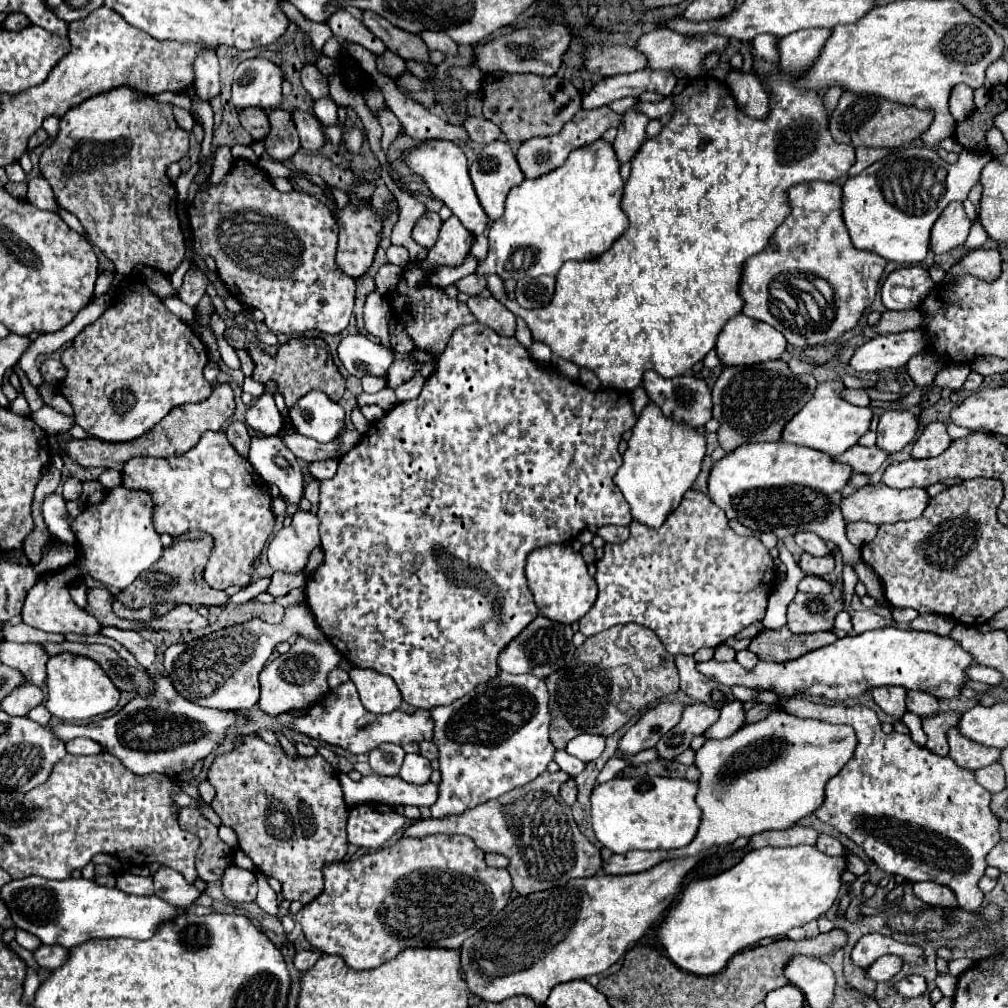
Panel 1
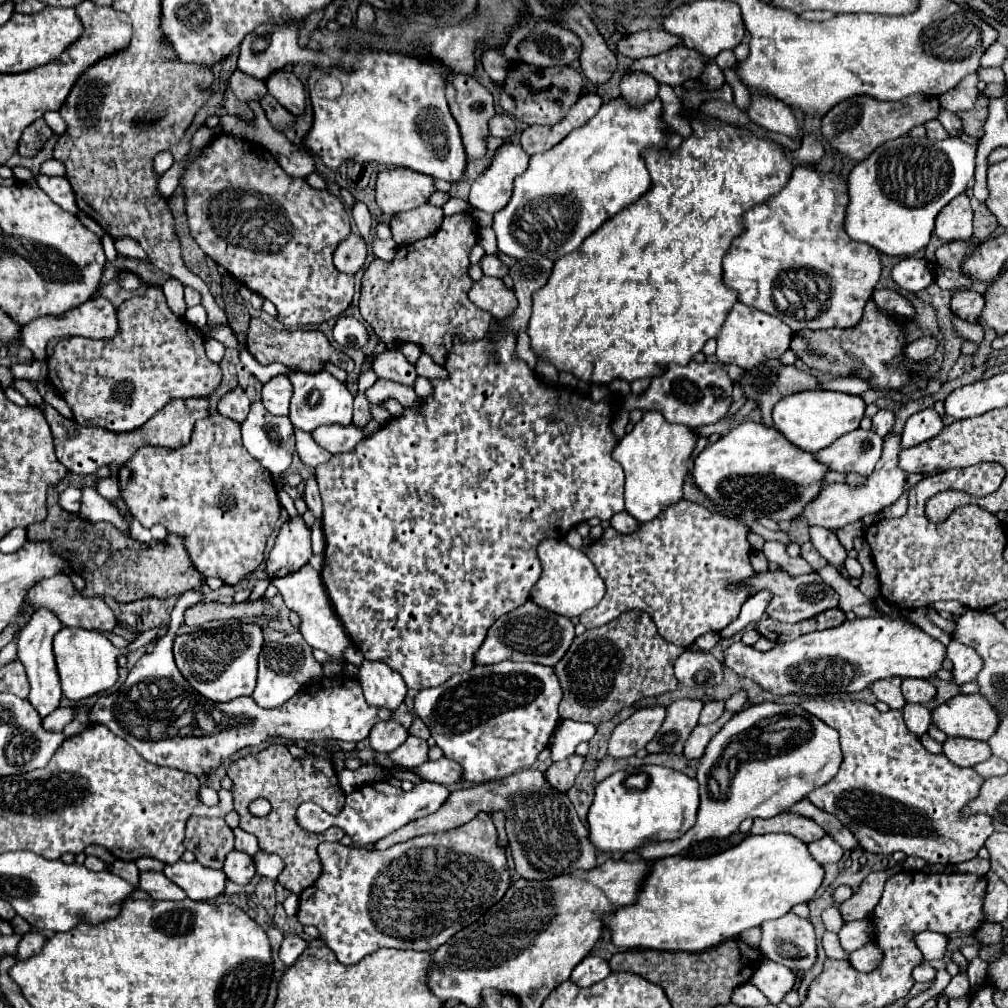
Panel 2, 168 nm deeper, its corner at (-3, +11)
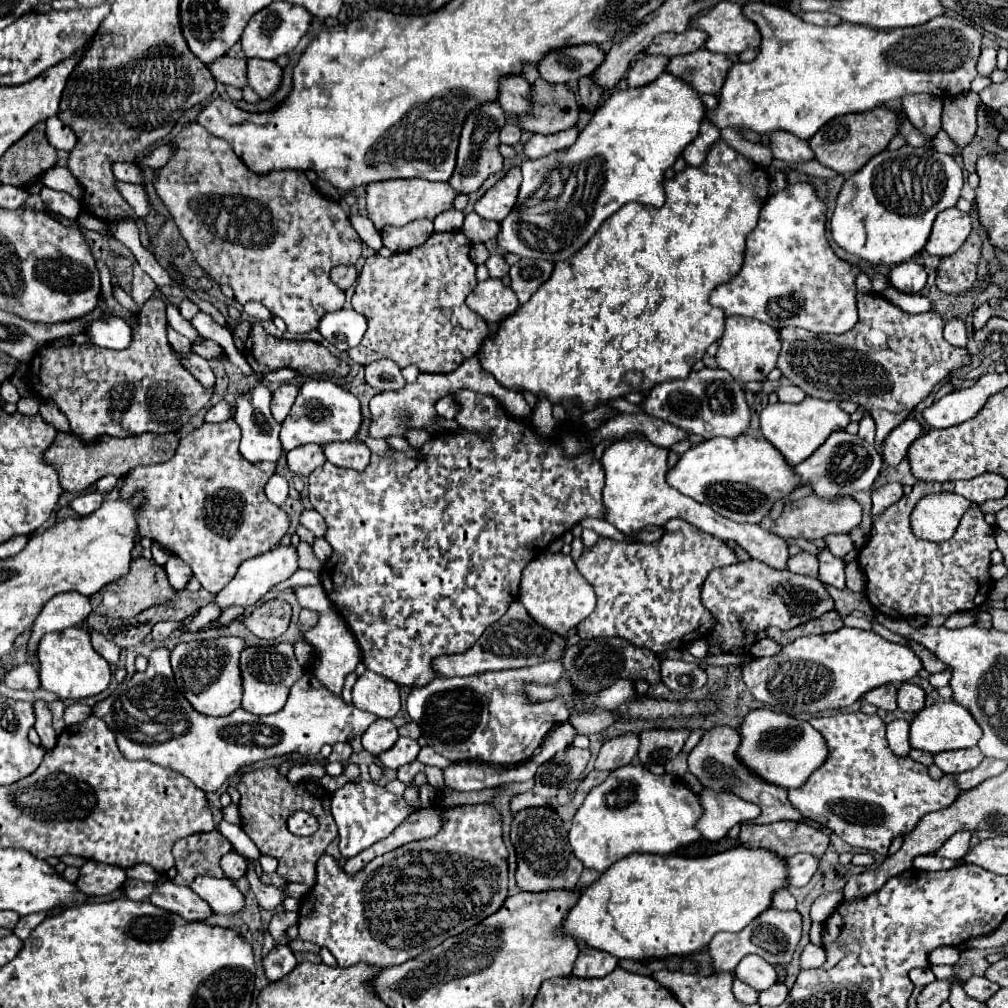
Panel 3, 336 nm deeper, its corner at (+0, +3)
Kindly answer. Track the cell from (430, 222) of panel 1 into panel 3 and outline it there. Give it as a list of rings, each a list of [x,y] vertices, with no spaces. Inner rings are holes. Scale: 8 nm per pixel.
[[[431,219],[411,221],[409,225],[403,225],[403,227],[385,227],[381,231],[383,245],[387,249],[391,249],[393,253],[401,253],[401,251],[409,251],[413,247],[419,247],[431,235],[433,235],[433,221]]]

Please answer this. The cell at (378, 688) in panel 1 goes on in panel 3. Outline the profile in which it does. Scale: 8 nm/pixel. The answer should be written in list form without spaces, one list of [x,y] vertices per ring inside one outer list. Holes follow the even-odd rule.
[[[365,671],[353,687],[353,705],[361,711],[393,719],[399,711],[399,685],[383,675]]]

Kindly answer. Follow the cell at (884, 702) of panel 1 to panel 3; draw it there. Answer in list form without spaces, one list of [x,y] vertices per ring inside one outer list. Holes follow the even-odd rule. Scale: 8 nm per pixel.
[[[881,685],[877,689],[871,689],[865,695],[865,701],[875,705],[877,709],[895,711],[897,709],[897,687],[895,685]]]

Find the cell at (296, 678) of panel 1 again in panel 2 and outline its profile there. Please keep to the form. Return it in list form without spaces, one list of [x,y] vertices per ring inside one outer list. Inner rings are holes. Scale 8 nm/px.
[[[290,633],[280,641],[266,643],[258,657],[258,685],[252,693],[252,699],[260,707],[280,707],[304,685],[322,677],[322,665],[312,657],[312,647],[304,641],[300,633]]]

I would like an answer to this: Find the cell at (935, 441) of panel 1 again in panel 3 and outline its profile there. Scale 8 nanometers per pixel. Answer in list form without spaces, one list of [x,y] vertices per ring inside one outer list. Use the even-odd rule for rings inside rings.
[[[907,419],[903,421],[889,437],[887,437],[887,445],[883,447],[883,461],[889,467],[897,467],[903,457],[907,455],[909,445],[919,439],[923,435],[923,427],[915,421],[915,419]]]

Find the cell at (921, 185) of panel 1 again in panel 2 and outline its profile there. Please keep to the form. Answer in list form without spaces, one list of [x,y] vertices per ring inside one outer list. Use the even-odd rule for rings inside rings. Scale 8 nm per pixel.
[[[910,135],[886,141],[880,145],[866,161],[858,163],[848,175],[848,205],[844,217],[844,229],[850,239],[868,243],[886,255],[906,257],[928,245],[934,219],[944,205],[948,205],[956,195],[966,191],[968,181],[974,177],[976,145],[968,145],[962,139],[934,141],[928,137],[914,139]]]

